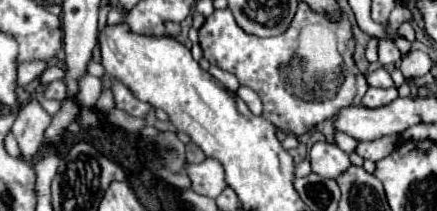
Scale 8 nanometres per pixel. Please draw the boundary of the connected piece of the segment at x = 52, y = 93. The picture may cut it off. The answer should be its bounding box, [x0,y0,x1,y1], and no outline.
[45,80,65,100]

